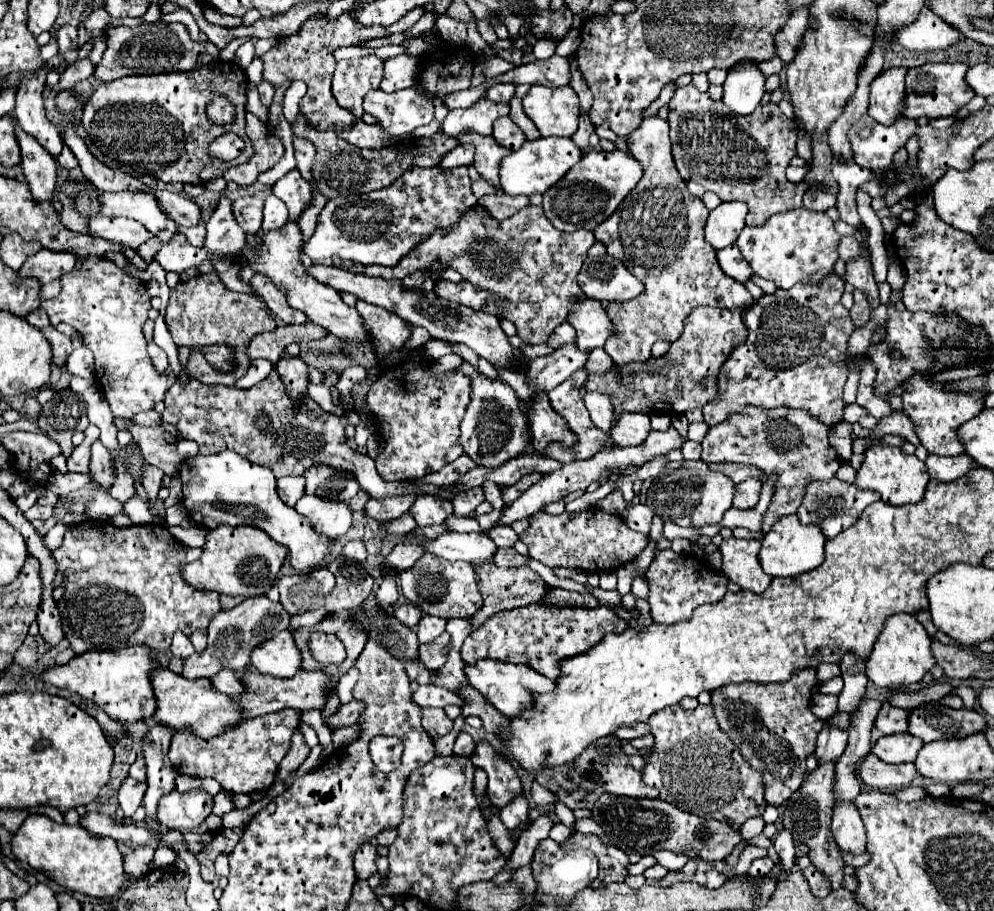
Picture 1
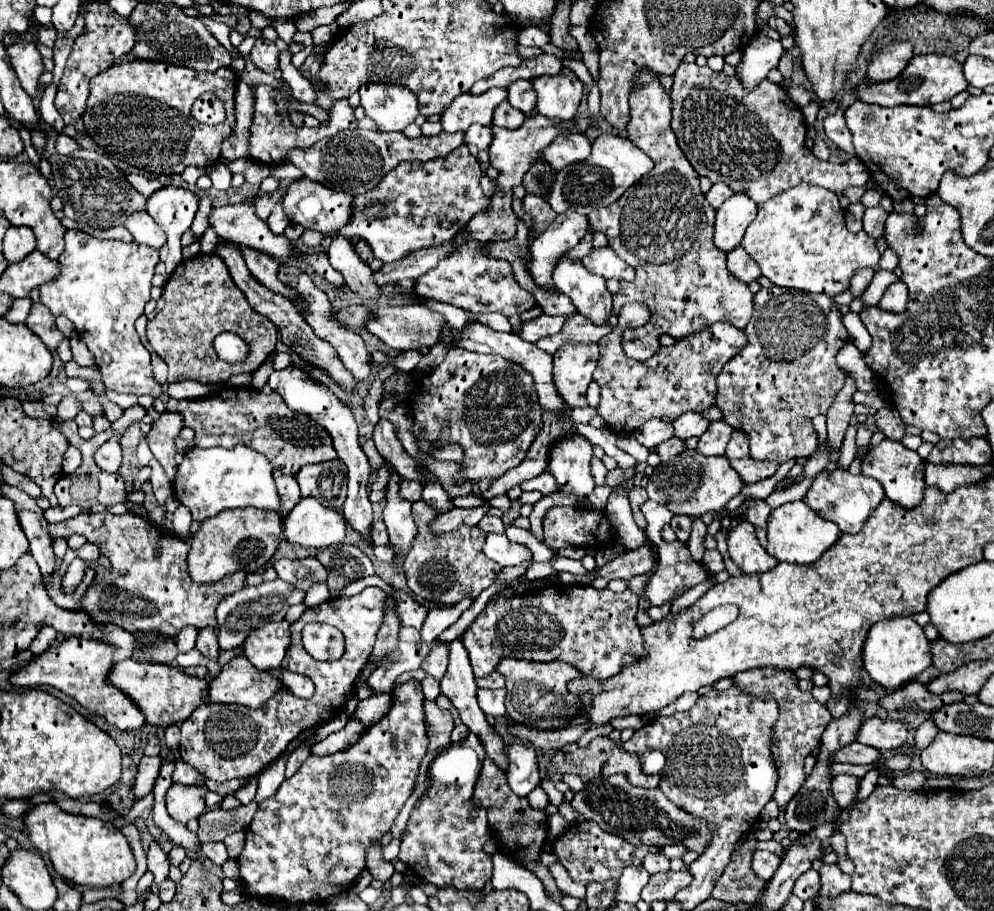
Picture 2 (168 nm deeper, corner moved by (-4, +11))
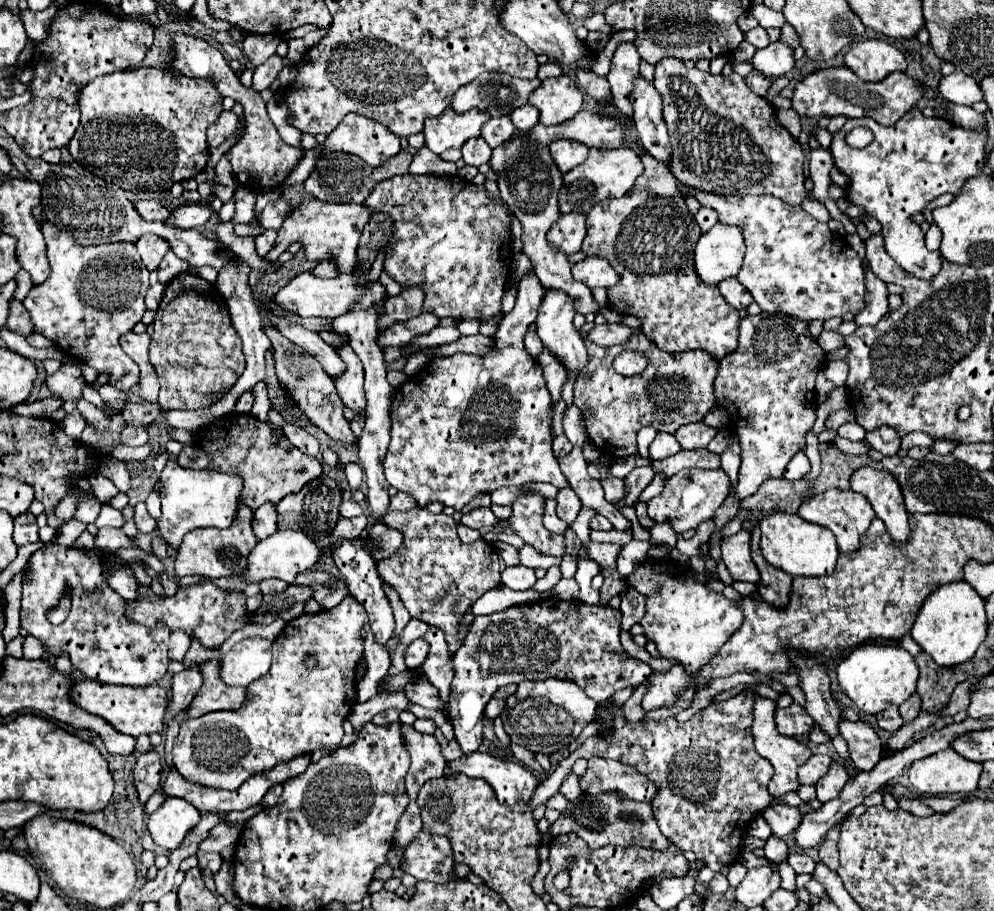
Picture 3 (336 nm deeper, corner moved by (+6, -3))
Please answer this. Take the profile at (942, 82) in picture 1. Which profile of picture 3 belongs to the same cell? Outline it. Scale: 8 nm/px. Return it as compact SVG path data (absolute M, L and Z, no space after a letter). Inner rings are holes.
M839 66L839 68L815 70L813 74L805 76L801 82L797 82L791 102L793 102L793 110L799 116L807 116L807 118L821 118L825 114L829 116L845 114L847 118L871 116L883 126L893 126L903 114L907 114L915 106L915 102L921 96L923 96L921 84L911 80L903 72L893 72L891 76L885 76L879 82L863 82L857 80L851 68Z

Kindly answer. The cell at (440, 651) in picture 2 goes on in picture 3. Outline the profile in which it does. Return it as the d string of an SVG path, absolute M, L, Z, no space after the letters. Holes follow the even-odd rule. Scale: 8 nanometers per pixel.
M419 680L415 684L409 684L405 688L405 692L413 704L419 704L423 708L433 708L433 710L445 710L443 700L439 700L437 688L433 688L427 680Z

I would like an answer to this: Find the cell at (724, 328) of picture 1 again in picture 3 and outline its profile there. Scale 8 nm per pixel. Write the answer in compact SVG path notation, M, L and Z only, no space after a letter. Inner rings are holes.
M585 340L585 344L589 360L575 380L573 404L585 418L589 438L605 456L637 456L639 428L651 426L659 432L675 434L679 426L701 422L715 406L713 380L717 376L717 362L707 352L691 350L681 354L667 354L649 344L649 366L641 374L627 378L613 370L613 360L621 350L625 350L623 346L603 348L591 344L589 340Z

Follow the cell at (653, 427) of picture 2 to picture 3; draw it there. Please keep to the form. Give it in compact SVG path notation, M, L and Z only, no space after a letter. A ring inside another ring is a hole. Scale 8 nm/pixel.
M657 432L655 440L651 442L649 446L649 456L651 460L661 460L661 458L667 458L667 456L673 456L677 452L681 452L681 444L675 440L673 434L667 434L667 432Z

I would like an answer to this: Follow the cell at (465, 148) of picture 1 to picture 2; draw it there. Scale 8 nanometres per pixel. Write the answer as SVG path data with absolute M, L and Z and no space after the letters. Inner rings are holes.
M473 124L465 132L465 144L475 144L479 150L487 150L491 142L491 126L477 126Z

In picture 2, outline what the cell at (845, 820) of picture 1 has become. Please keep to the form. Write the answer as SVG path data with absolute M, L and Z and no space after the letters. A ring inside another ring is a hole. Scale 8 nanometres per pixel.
M849 774L835 776L831 780L831 792L833 792L833 798L837 800L837 804L843 810L849 810L853 806L853 800L855 800L857 792L859 792L859 778L849 776Z

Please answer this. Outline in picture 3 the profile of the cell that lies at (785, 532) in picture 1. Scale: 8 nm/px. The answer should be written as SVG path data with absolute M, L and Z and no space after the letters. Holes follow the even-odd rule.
M771 514L761 520L761 552L765 560L787 574L795 576L829 576L835 570L839 550L831 530L811 524L801 516L791 514Z

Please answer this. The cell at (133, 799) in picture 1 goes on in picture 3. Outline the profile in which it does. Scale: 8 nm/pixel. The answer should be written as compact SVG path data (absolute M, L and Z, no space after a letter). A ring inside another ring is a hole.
M155 750L139 754L133 774L135 774L135 786L139 792L139 800L145 804L159 788L161 774L163 774L161 756Z

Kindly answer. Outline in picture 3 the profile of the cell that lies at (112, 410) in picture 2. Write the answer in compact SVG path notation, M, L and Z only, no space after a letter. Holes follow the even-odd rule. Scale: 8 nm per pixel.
M67 362L55 374L47 376L45 384L51 390L51 394L55 394L63 400L73 400L75 402L77 398L81 398L85 378L83 378L77 362Z

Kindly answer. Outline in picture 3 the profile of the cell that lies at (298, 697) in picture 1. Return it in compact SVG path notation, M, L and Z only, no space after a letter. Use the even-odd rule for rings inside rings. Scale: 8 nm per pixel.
M217 660L203 662L203 688L199 688L189 704L189 718L199 718L215 710L237 710L243 704L245 688L231 688L223 684L219 668L221 666Z

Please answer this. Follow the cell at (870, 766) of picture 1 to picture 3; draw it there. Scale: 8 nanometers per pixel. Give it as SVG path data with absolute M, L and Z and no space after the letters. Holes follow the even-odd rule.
M813 754L805 764L799 766L799 784L805 784L805 786L813 786L827 770L829 770L829 764L831 764L831 758L829 756L823 756L823 754Z

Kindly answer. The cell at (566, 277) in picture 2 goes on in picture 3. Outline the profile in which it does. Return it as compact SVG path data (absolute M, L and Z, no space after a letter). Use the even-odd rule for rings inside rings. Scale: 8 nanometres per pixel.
M513 136L503 146L493 148L489 166L497 174L497 186L499 186L501 198L507 202L507 206L513 210L513 214L523 226L523 252L531 258L539 282L545 288L565 290L575 300L575 312L597 314L601 308L593 302L591 290L585 284L579 284L573 280L571 264L567 262L567 256L563 256L563 252L547 244L547 232L555 224L555 220L561 216L559 204L557 204L557 192L563 186L563 174L551 160L549 148L545 144L531 144L531 140L515 140Z

